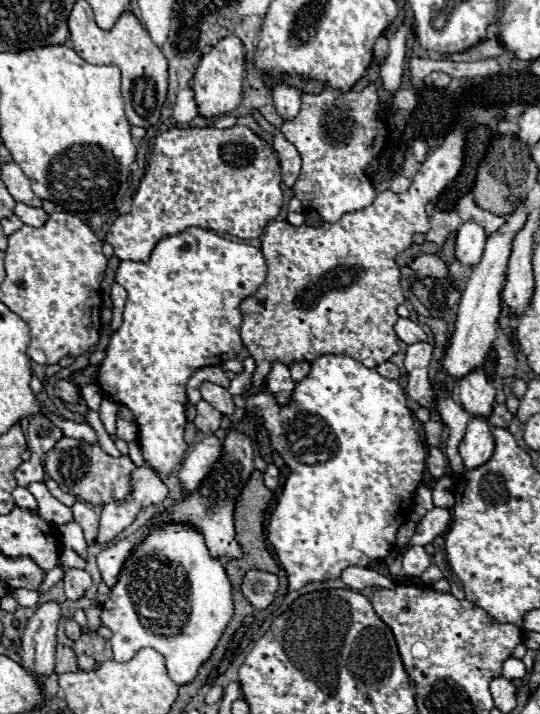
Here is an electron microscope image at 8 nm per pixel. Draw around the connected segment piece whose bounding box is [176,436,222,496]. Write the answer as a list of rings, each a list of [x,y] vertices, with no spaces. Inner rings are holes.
[[[206,436],[194,448],[188,452],[186,460],[182,462],[182,468],[176,472],[180,484],[182,484],[182,494],[190,496],[196,492],[206,478],[206,474],[212,470],[214,462],[220,456],[222,440],[216,436]]]

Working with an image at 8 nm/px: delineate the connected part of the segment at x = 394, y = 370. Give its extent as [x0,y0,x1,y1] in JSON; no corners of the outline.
[376,362,400,380]

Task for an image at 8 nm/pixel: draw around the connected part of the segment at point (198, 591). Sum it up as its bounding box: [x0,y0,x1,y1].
[100,522,234,686]

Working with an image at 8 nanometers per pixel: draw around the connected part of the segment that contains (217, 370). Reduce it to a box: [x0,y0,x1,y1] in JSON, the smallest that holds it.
[186,366,230,405]

